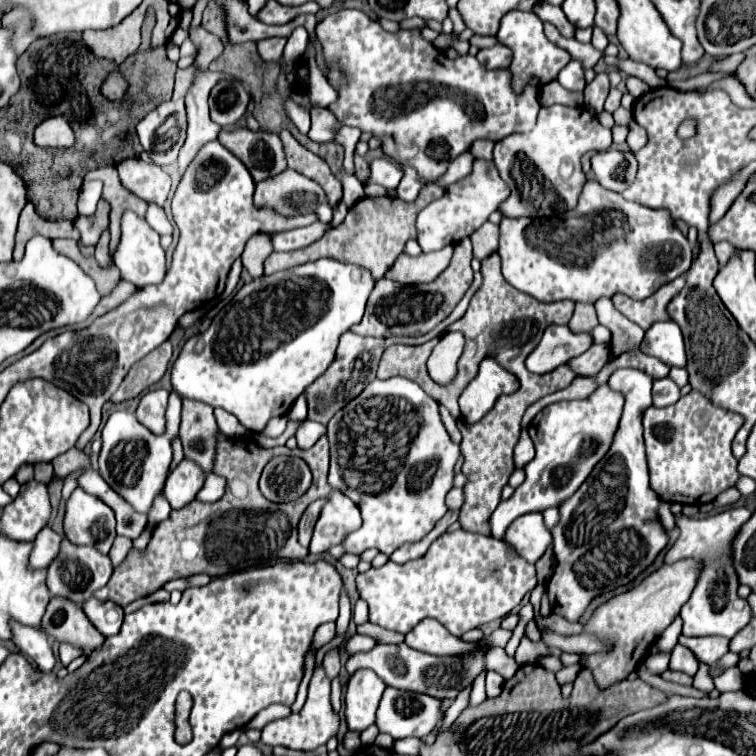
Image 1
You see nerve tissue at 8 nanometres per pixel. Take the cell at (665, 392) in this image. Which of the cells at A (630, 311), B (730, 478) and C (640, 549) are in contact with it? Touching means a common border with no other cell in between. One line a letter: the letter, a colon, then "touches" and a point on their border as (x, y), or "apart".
A: apart
B: touches (667, 405)
C: touches (651, 391)

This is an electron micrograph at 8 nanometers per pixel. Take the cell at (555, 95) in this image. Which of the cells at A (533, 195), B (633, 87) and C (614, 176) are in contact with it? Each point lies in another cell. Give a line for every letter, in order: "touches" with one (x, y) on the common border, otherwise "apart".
A: touches (562, 104)
B: apart
C: apart

